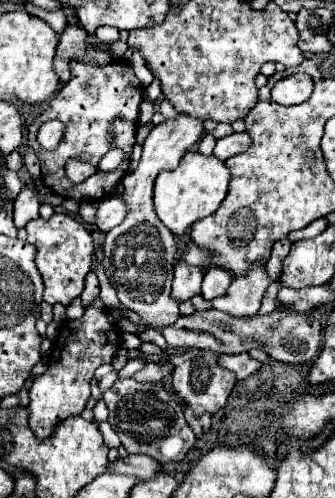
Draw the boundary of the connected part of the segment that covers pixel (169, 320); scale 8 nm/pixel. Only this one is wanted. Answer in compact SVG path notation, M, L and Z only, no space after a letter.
M179 114L175 120L165 120L163 124L155 126L147 140L143 142L143 156L139 160L139 166L133 174L125 176L123 178L123 186L125 186L125 192L123 192L123 200L127 202L127 216L125 220L109 230L105 234L105 242L103 242L103 266L105 266L105 274L111 282L111 286L117 290L117 296L121 300L123 306L127 306L129 310L135 310L141 314L143 322L149 322L151 326L155 328L163 328L163 326L169 326L173 324L181 314L179 314L179 304L169 296L171 292L171 282L173 282L173 270L175 270L175 258L177 258L177 242L175 242L175 236L171 232L167 232L167 228L163 226L163 222L159 222L155 210L153 210L153 182L157 178L159 172L163 170L175 170L181 156L195 144L203 138L203 122L195 120L195 118L189 118L185 114Z

